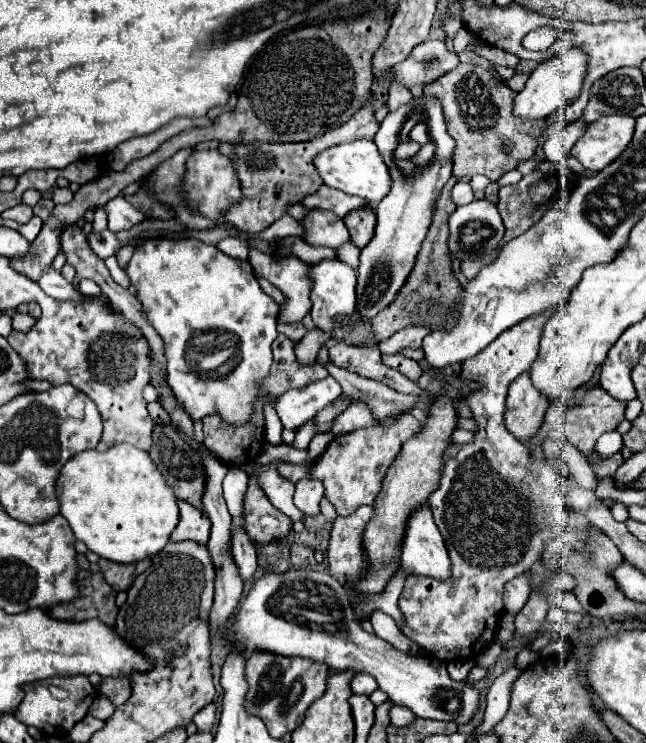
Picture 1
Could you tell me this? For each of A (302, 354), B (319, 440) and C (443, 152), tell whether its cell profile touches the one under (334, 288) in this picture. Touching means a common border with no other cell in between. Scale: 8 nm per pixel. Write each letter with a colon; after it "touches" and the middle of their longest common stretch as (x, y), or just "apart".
A: touches (324, 331)
B: apart
C: touches (356, 299)

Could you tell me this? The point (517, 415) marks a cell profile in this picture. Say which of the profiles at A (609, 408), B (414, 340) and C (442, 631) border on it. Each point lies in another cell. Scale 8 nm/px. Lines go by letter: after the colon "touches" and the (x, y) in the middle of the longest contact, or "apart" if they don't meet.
A: touches (542, 420)
B: apart
C: touches (504, 409)

